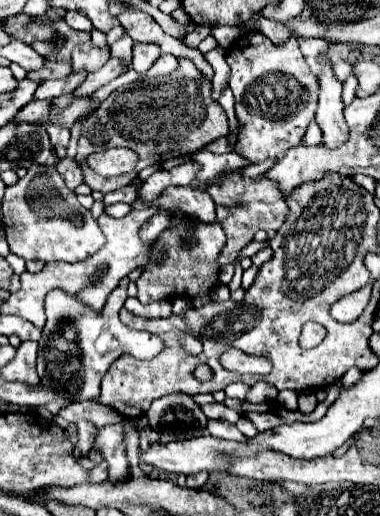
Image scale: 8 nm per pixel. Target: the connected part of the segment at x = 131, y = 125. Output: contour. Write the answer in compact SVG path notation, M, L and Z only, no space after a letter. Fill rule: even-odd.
M180 58L180 68L170 76L138 80L128 86L114 90L100 108L84 122L82 136L78 140L76 160L84 172L84 182L106 194L130 184L140 170L152 164L160 164L168 158L190 156L196 150L208 146L210 142L228 134L228 118L220 104L210 98L212 84L196 70L192 60ZM124 146L138 154L138 166L132 174L120 178L120 182L110 182L108 178L98 178L86 164L86 158L94 152Z

